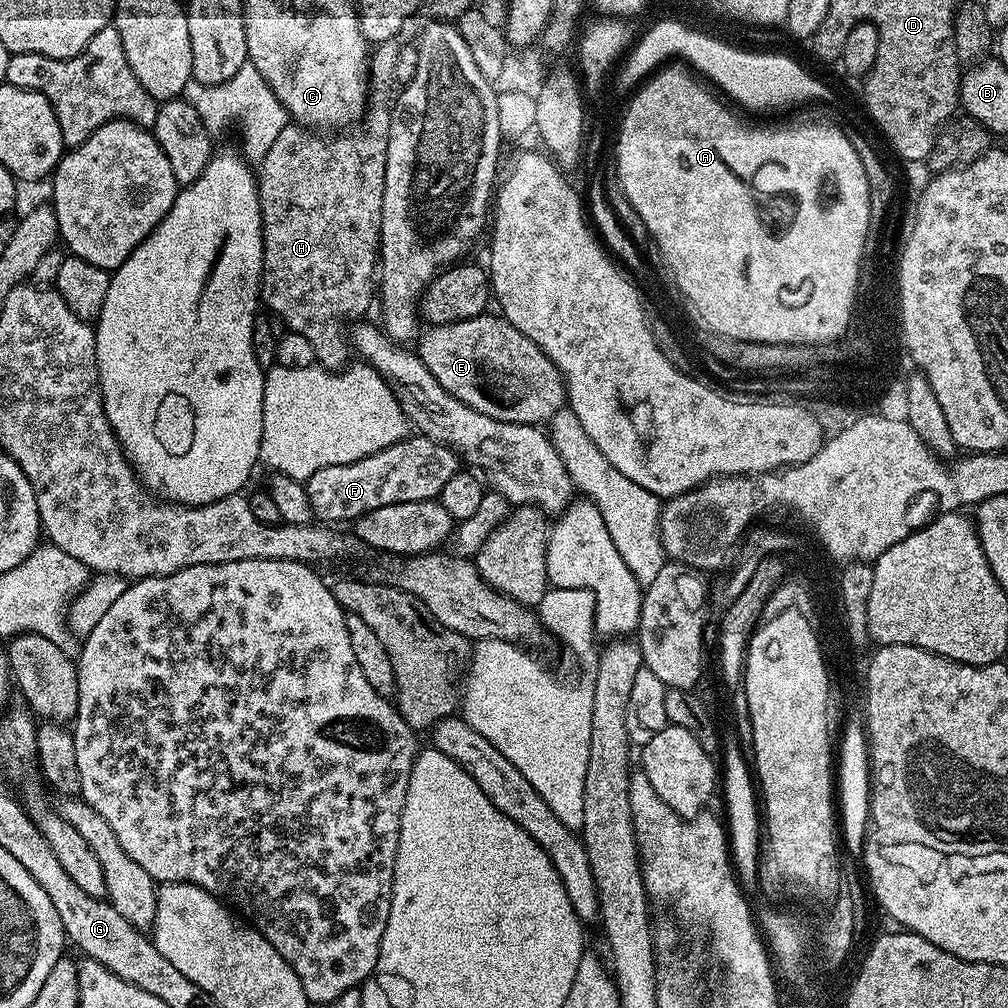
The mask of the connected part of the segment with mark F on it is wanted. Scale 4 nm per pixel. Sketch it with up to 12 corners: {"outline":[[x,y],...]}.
{"outline":[[409,434],[358,462],[314,470],[313,517],[340,526],[435,500],[461,468]]}

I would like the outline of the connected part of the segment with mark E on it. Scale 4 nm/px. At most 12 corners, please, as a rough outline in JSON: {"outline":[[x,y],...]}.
{"outline":[[503,315],[425,327],[418,355],[486,418],[537,426],[564,375]]}

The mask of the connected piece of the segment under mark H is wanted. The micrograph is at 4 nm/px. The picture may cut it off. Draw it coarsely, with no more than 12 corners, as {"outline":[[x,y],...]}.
{"outline":[[400,49],[357,132],[258,162],[260,299],[316,364],[374,304]]}

